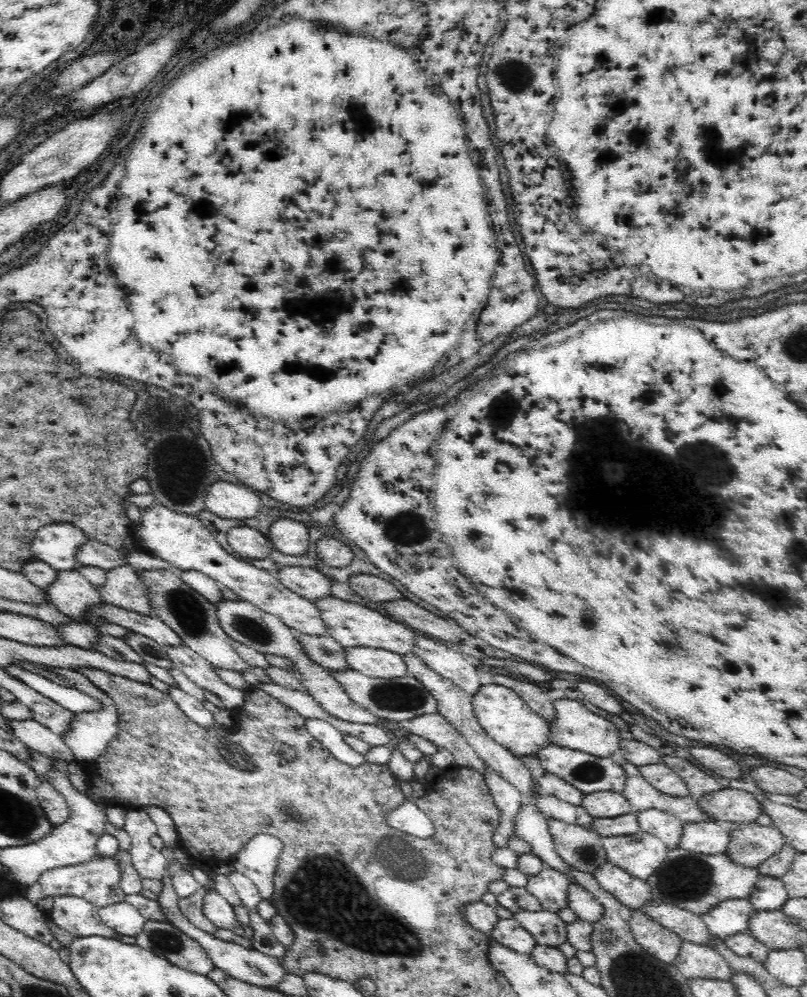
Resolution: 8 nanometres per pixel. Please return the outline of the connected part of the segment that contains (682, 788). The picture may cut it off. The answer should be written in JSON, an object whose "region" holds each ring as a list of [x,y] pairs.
{"region":[[[664,762],[647,764],[637,769],[640,771],[640,775],[662,794],[682,798],[689,796],[686,783]]]}

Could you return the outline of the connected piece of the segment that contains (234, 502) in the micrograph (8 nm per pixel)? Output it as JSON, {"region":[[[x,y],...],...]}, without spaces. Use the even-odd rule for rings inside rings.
{"region":[[[222,480],[208,488],[205,504],[206,511],[226,519],[252,518],[260,508],[260,500],[252,490]]]}

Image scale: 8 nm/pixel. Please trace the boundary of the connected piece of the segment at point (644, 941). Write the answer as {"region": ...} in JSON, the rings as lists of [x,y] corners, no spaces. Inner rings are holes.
{"region":[[[633,911],[630,926],[636,942],[648,954],[668,965],[674,965],[683,941],[669,928],[652,920],[642,911]]]}

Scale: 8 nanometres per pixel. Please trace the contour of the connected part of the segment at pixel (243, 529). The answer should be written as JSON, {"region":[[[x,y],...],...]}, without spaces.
{"region":[[[236,526],[228,530],[226,540],[232,550],[244,558],[263,559],[272,549],[264,535],[248,526]]]}

